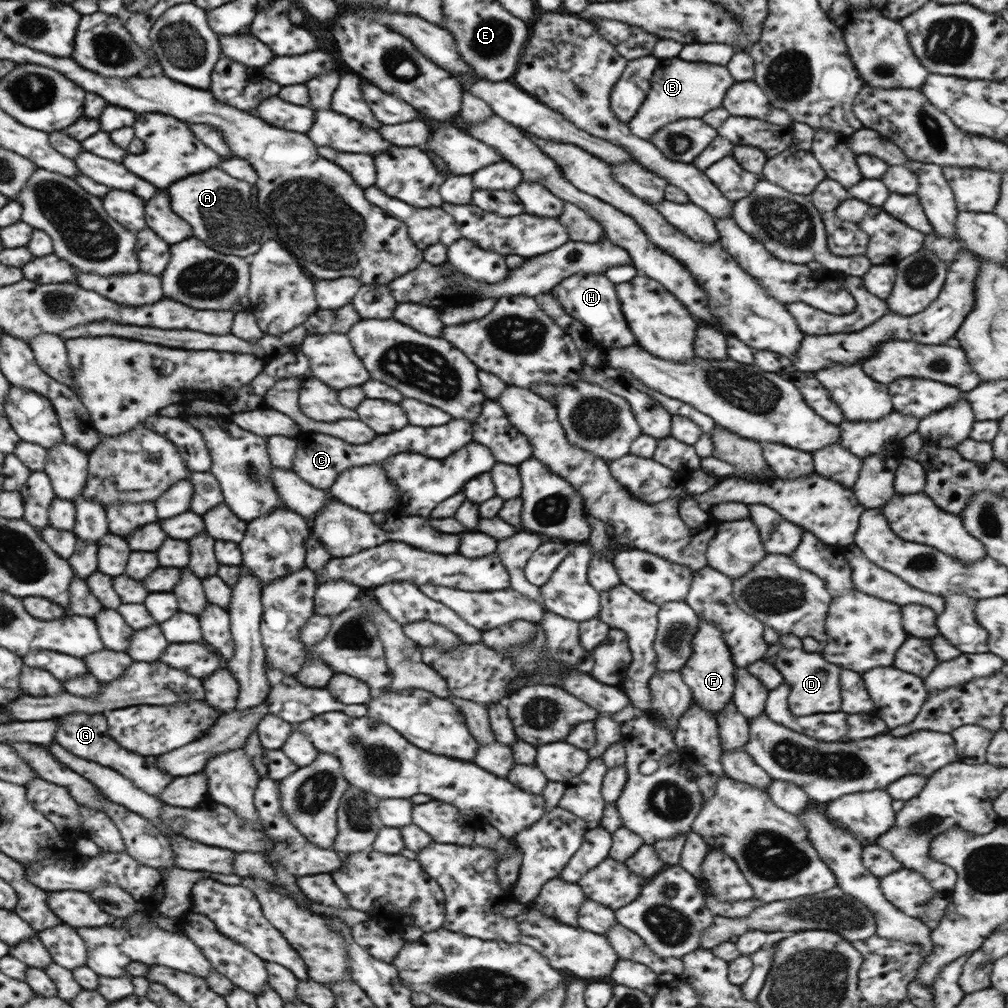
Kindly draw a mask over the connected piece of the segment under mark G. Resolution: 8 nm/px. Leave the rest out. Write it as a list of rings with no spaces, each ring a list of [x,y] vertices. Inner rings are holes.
[[[76,712],[76,714],[64,716],[60,720],[62,722],[58,726],[58,732],[56,732],[54,740],[60,746],[64,746],[68,752],[72,752],[74,756],[79,756],[90,762],[96,762],[100,766],[120,773],[120,775],[131,780],[136,788],[143,790],[154,798],[159,798],[160,792],[163,792],[173,782],[174,778],[170,774],[162,772],[156,766],[156,755],[141,755],[118,746],[118,743],[108,736],[107,718],[104,718],[100,712],[98,714],[80,714],[80,712]]]

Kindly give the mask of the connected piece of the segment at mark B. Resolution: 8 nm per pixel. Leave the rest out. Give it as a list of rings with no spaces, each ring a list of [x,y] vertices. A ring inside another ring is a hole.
[[[662,58],[650,80],[650,90],[637,110],[635,118],[627,125],[634,136],[640,140],[648,140],[653,134],[666,126],[683,118],[701,119],[707,112],[720,108],[726,90],[734,84],[726,66],[704,64],[704,62],[686,62],[680,58]]]

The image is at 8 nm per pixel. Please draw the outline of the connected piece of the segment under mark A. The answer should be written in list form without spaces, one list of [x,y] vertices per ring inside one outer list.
[[[220,168],[182,178],[168,188],[171,209],[193,228],[192,234],[220,254],[250,258],[272,238],[268,220],[258,220],[260,212],[252,202],[252,186],[236,180]]]

